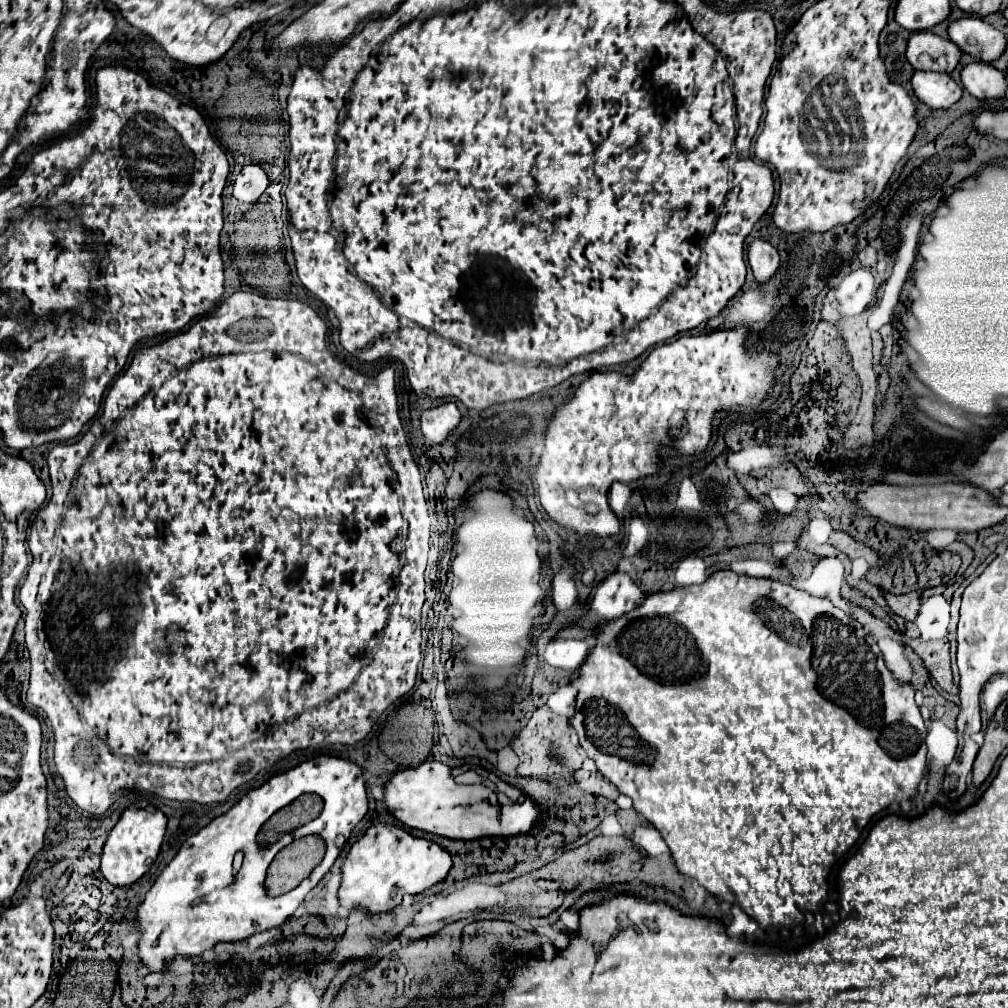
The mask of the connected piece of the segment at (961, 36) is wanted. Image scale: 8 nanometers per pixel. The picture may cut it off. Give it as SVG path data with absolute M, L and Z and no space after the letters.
M966 17L950 23L950 39L976 61L994 63L1006 51L1006 37L1002 31L984 23L978 17Z

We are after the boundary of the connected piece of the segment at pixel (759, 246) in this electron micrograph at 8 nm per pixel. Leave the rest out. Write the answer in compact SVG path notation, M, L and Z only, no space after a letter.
M756 239L748 249L748 263L758 283L766 283L778 269L780 257L778 251L770 245L770 241Z

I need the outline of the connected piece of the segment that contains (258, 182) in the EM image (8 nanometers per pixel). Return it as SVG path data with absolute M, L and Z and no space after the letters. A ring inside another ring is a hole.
M244 165L234 183L234 197L238 201L254 203L268 187L268 177L260 165Z

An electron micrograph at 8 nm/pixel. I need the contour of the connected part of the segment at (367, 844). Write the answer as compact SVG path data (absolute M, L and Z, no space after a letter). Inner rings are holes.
M378 823L356 841L342 865L342 881L338 889L340 907L348 913L356 907L368 917L390 913L402 903L404 895L416 895L440 883L452 867L452 857L436 843L412 837L396 825Z

